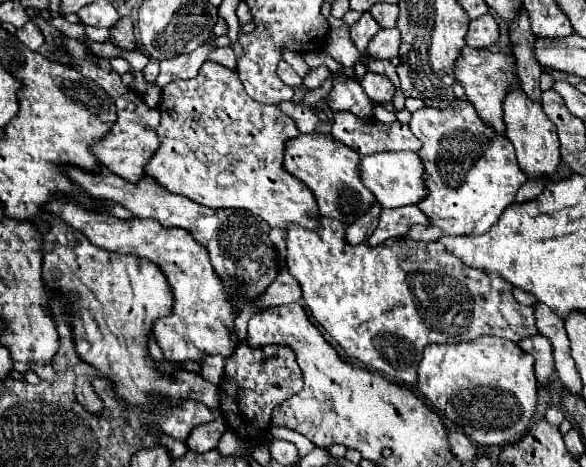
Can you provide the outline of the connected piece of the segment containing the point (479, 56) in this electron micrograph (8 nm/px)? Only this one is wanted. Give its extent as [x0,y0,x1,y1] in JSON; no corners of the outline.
[454,46,516,132]

